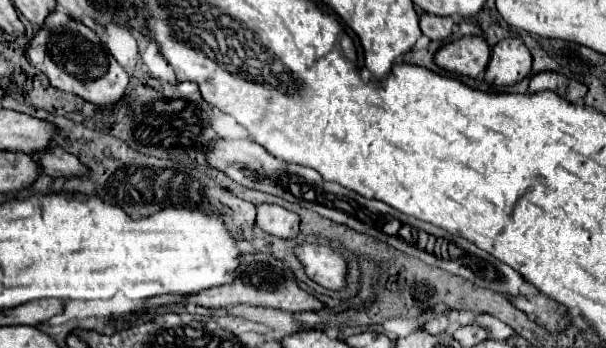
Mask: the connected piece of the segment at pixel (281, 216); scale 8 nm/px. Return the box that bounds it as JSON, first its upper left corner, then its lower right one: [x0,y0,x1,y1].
[256,205,300,239]

